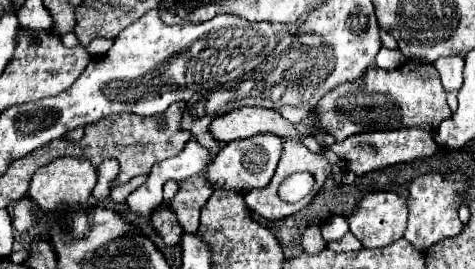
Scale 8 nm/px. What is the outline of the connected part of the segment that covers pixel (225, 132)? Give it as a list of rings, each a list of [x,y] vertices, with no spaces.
[[[248,106],[248,108],[236,108],[220,118],[216,118],[210,126],[210,132],[216,136],[216,140],[224,146],[232,140],[250,138],[256,134],[276,134],[280,138],[293,138],[302,142],[312,152],[319,152],[320,144],[313,137],[300,136],[296,126],[284,120],[276,110],[260,108],[260,106]]]

